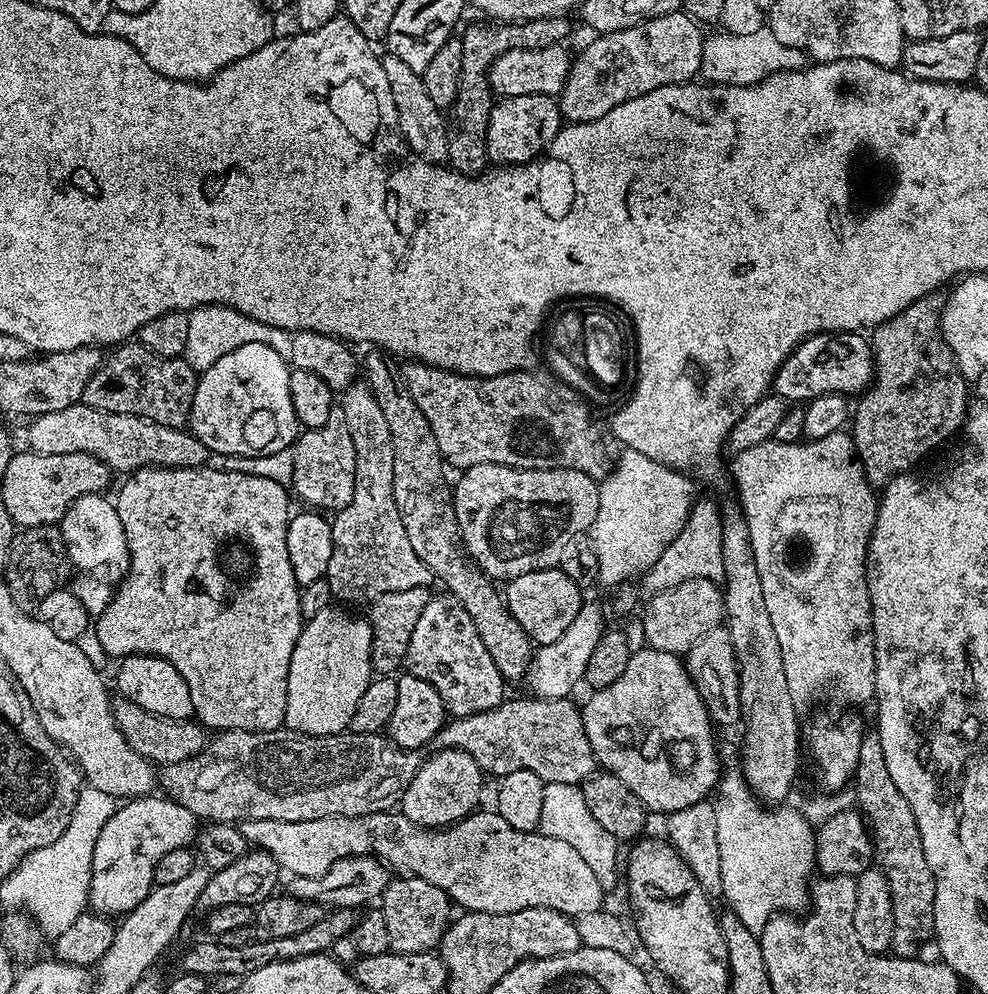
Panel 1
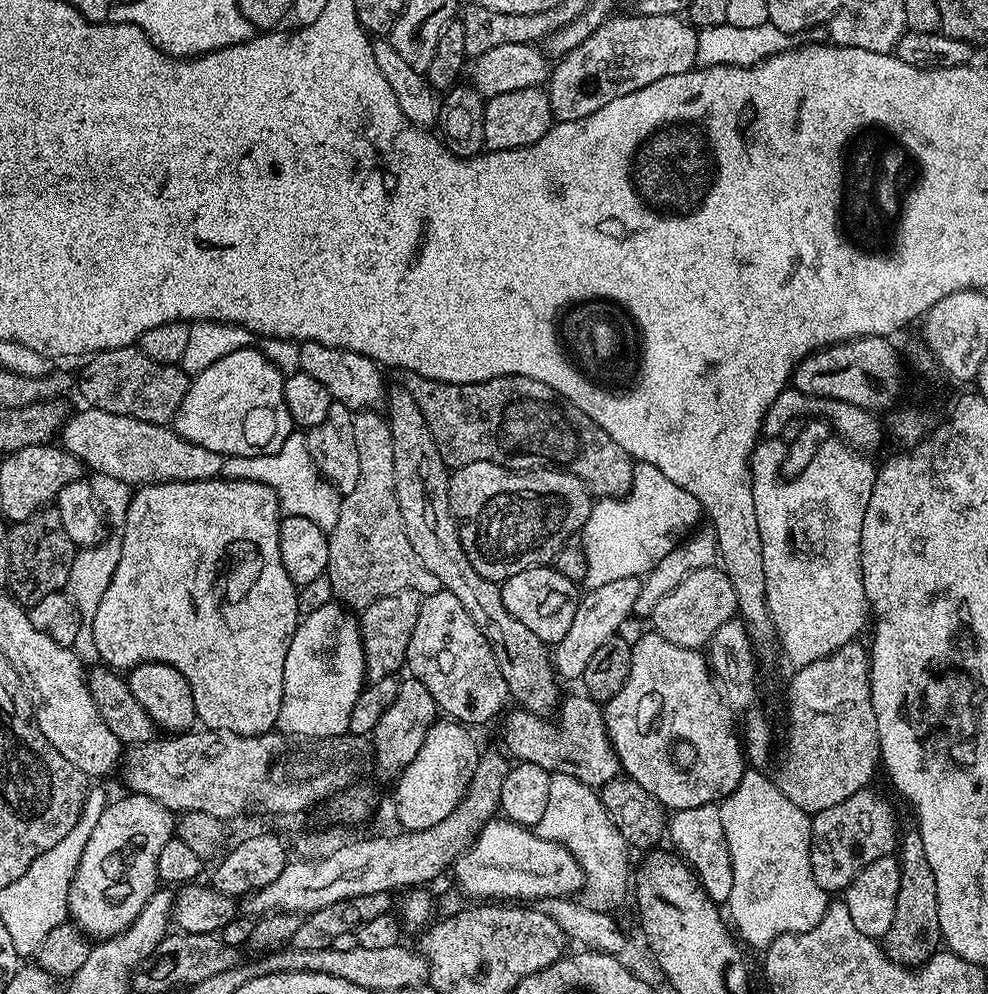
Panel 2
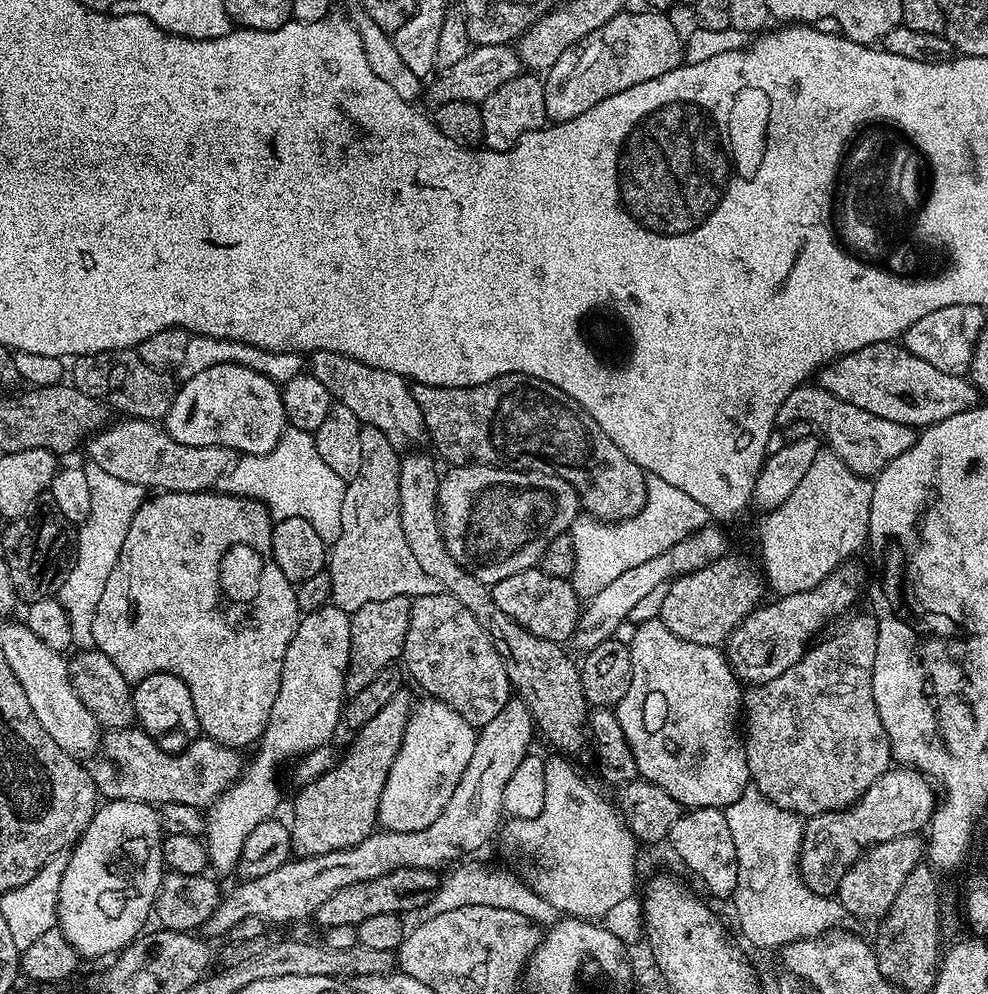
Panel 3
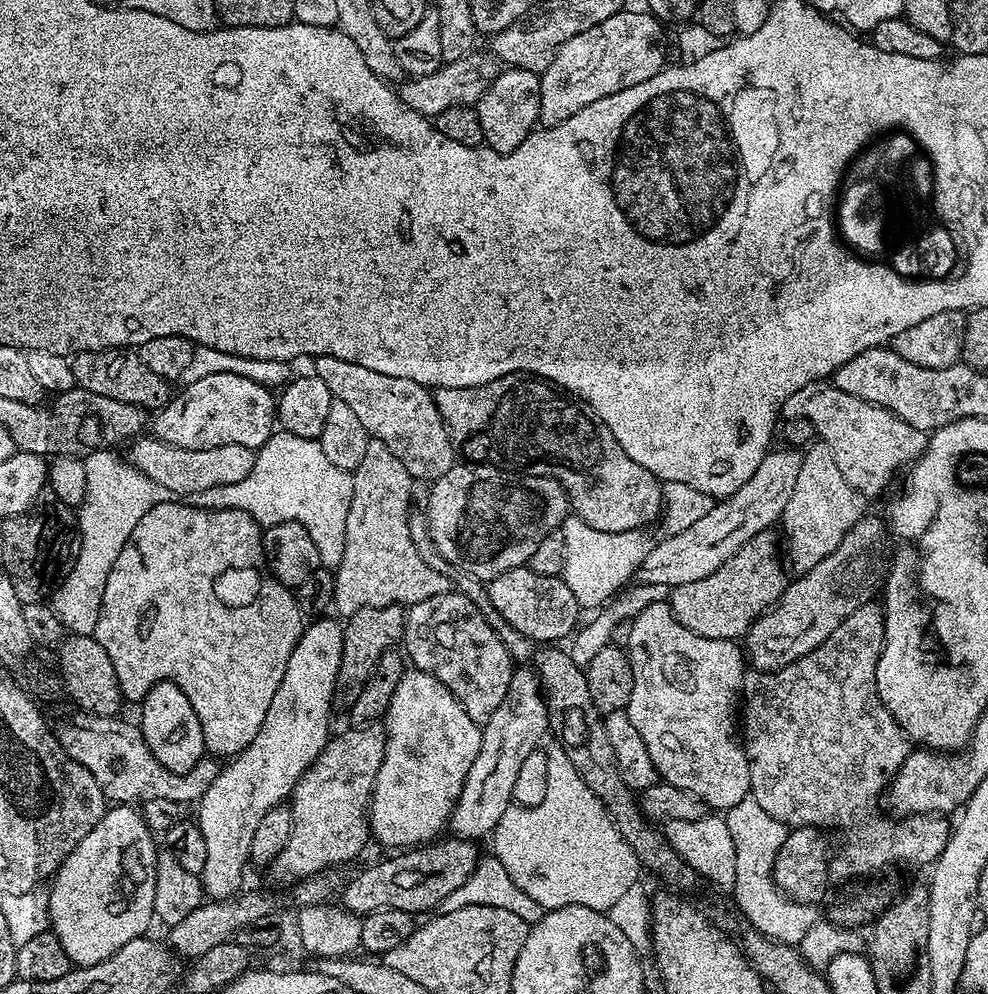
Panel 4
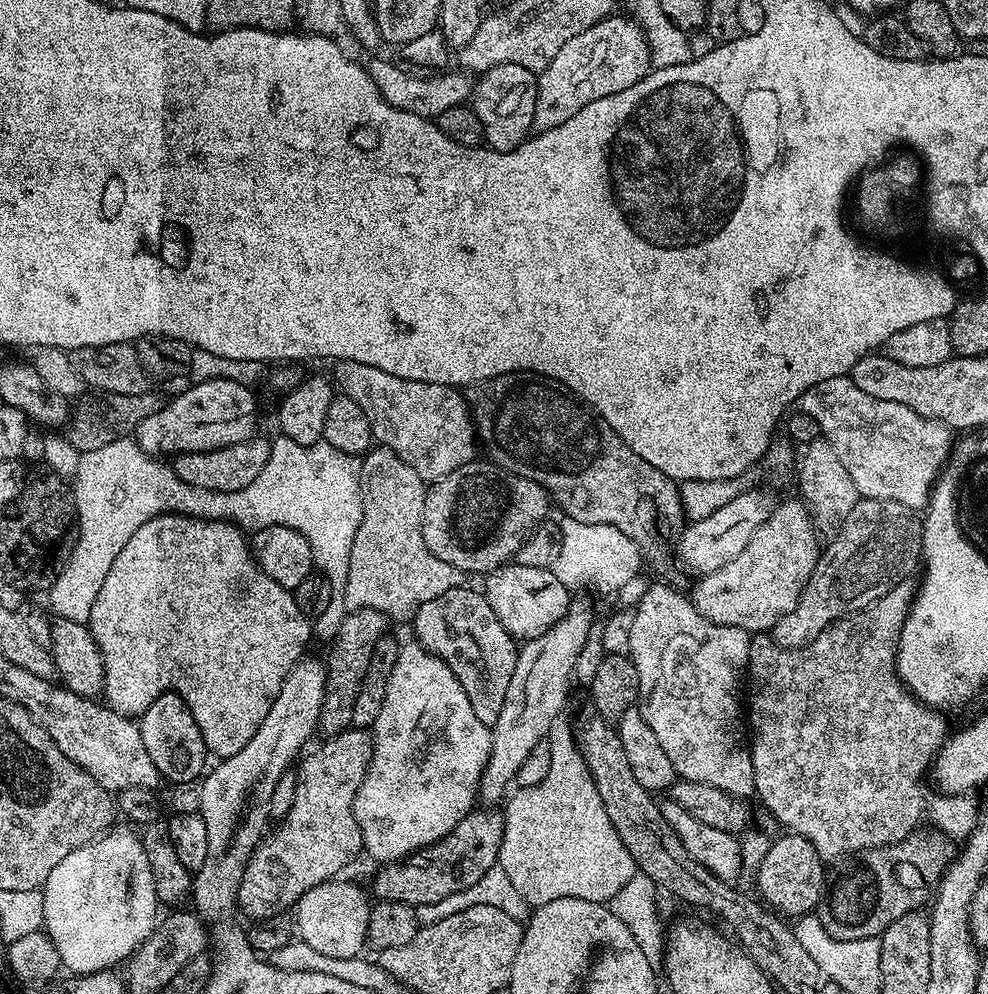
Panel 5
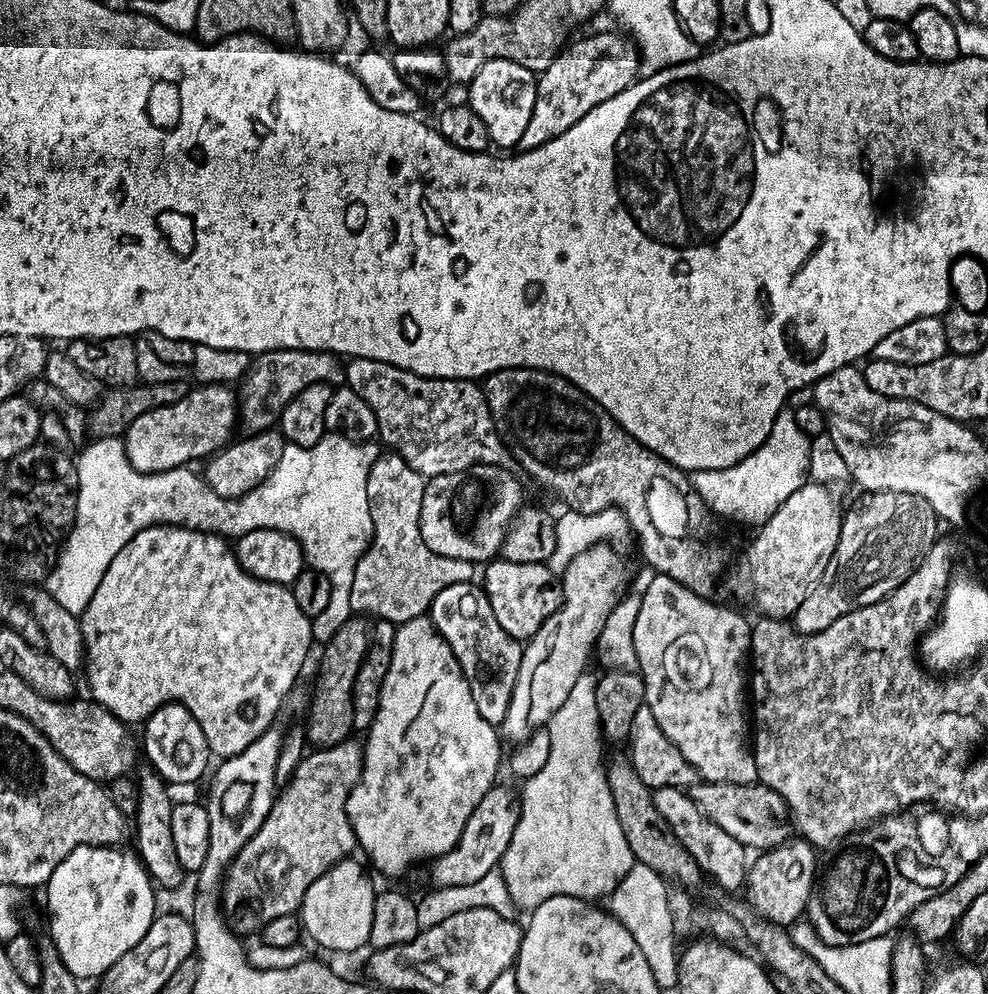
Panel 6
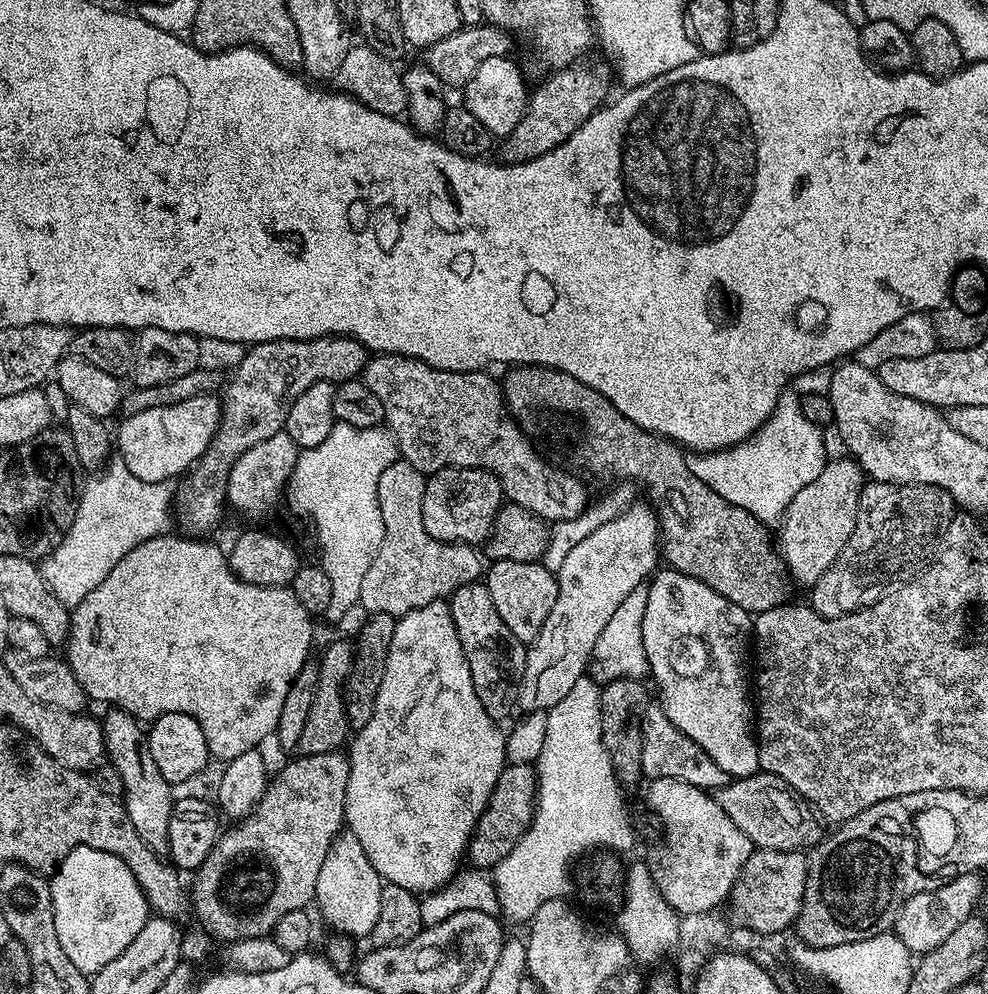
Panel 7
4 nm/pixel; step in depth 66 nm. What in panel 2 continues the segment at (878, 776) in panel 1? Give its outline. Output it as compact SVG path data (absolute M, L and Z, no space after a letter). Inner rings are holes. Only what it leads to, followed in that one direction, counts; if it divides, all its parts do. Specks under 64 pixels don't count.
M919 831L903 833L898 844L900 885L894 906L894 922L882 938L884 953L896 964L919 966L926 963L941 947L942 937L938 926L938 886L934 886L934 870L926 862Z

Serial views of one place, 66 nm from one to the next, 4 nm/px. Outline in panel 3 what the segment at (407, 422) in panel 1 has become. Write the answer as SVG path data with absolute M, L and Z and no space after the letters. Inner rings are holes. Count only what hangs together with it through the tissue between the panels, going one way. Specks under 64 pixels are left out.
M412 450L407 453L400 461L400 481L398 482L398 494L400 495L400 521L402 522L402 534L406 534L406 542L410 542L410 550L414 554L414 558L418 561L418 566L422 566L422 570L426 570L426 574L431 574L433 578L438 578L441 589L445 592L449 592L454 598L458 598L458 602L462 602L466 606L466 610L470 610L470 614L474 614L474 618L478 618L478 622L482 626L482 630L486 630L486 634L494 642L494 646L498 650L498 654L502 658L502 662L506 666L506 674L508 675L508 682L512 686L512 691L515 693L519 699L523 700L524 705L528 707L528 712L531 713L532 719L534 721L535 727L553 744L553 749L559 750L564 754L572 754L568 752L580 752L584 748L584 743L587 745L590 740L590 705L588 699L584 696L584 691L582 690L582 682L580 681L580 669L578 667L577 661L572 661L566 653L563 652L561 645L555 640L547 640L546 638L538 638L538 634L530 634L530 630L526 630L518 622L514 622L514 618L510 618L503 610L498 610L498 602L494 602L492 593L490 591L489 585L483 584L478 578L474 578L474 574L470 574L466 569L460 565L456 559L450 554L450 550L446 546L444 541L444 533L440 526L440 509L438 507L438 490L440 489L441 477L436 476L435 468L437 461L427 456L424 452L416 452L420 450Z

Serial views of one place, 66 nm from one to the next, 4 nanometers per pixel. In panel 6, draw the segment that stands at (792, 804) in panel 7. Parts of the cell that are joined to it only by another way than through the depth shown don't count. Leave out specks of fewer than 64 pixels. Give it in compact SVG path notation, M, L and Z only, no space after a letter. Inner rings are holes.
M700 780L687 789L689 798L714 822L714 826L722 826L730 838L738 838L745 849L767 850L777 848L790 839L790 817L784 800L765 784L723 784Z

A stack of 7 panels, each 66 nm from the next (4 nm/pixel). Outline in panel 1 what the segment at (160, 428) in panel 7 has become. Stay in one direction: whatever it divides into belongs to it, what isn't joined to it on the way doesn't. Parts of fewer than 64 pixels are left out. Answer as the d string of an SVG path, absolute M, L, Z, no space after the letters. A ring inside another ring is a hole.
M250 342L250 346L238 346L238 350L230 350L230 354L218 358L218 362L214 362L214 366L210 366L210 370L199 373L194 390L194 402L188 415L188 424L192 435L199 438L207 446L209 453L216 455L217 452L217 457L220 458L226 456L269 456L270 454L289 451L295 445L302 431L298 418L294 414L294 402L290 402L289 361L281 358L275 350L270 350L270 346L262 346L262 342Z

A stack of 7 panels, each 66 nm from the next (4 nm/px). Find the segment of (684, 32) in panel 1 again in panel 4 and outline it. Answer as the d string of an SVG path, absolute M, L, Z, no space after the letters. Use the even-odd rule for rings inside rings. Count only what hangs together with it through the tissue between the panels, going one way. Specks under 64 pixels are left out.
M625 10L606 18L598 26L570 38L554 54L554 62L546 66L540 78L540 119L545 128L566 122L582 106L598 102L598 98L610 98L618 90L638 86L646 78L654 78L666 66L668 40L664 37L665 25L651 12Z

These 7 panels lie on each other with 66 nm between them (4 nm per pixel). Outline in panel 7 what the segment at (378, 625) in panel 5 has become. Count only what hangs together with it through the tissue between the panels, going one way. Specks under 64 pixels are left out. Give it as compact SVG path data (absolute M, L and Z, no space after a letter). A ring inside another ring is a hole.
M336 640L333 644L326 645L324 653L318 657L320 669L318 670L317 689L314 692L314 700L310 705L310 712L306 717L298 747L303 755L339 752L345 747L350 736L350 729L344 705L344 683L348 681L353 662L353 645L349 641L347 644L344 640Z

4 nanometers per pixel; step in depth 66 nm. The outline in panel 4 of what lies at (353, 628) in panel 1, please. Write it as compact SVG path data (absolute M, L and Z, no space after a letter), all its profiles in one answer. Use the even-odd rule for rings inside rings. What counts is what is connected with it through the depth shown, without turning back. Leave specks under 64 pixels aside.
M330 616L319 617L305 627L294 650L291 651L286 664L286 674L282 674L282 682L278 682L278 694L274 694L274 702L270 702L270 710L266 710L266 722L262 722L262 730L254 734L254 742L250 742L246 750L231 757L225 763L228 765L225 768L223 765L217 771L214 782L210 782L206 794L202 794L198 802L198 823L202 830L202 839L206 841L206 866L200 871L199 877L204 885L205 897L209 901L229 900L245 887L244 867L250 864L251 843L262 818L276 804L291 797L302 774L328 745L328 719L332 716L332 708L334 709L336 675L341 664L343 637L341 623L330 619Z

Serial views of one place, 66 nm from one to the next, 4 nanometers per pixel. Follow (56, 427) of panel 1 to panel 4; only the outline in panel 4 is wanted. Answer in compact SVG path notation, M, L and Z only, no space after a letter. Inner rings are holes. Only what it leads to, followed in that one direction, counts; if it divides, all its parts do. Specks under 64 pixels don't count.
M151 434L141 435L131 441L132 449L127 459L146 478L166 486L168 492L178 498L190 498L202 490L210 490L215 484L238 482L250 474L256 452L246 446L214 446L214 450L186 450L182 446L170 446Z

